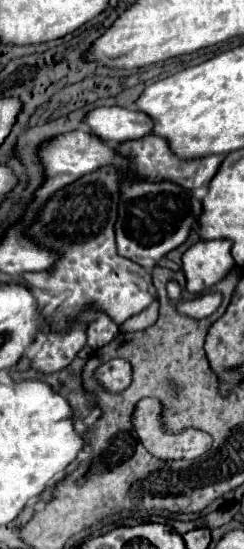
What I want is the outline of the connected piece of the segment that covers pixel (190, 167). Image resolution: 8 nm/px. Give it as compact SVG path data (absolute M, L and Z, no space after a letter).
M150 135L150 137L142 137L136 141L128 141L122 143L118 147L120 153L132 157L134 161L134 169L140 177L148 179L148 177L158 177L158 179L170 179L176 181L178 185L186 185L186 189L190 191L190 195L194 195L197 199L202 200L208 193L208 184L214 175L220 169L220 163L224 161L226 155L208 155L208 157L198 157L198 159L180 159L176 157L176 153L172 153L168 139L160 137L160 135Z

